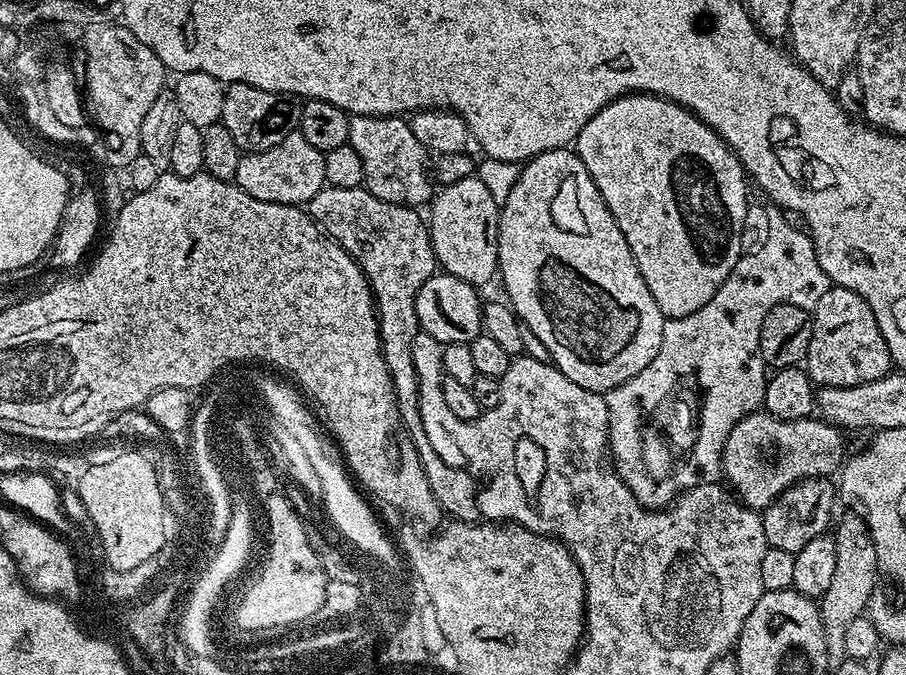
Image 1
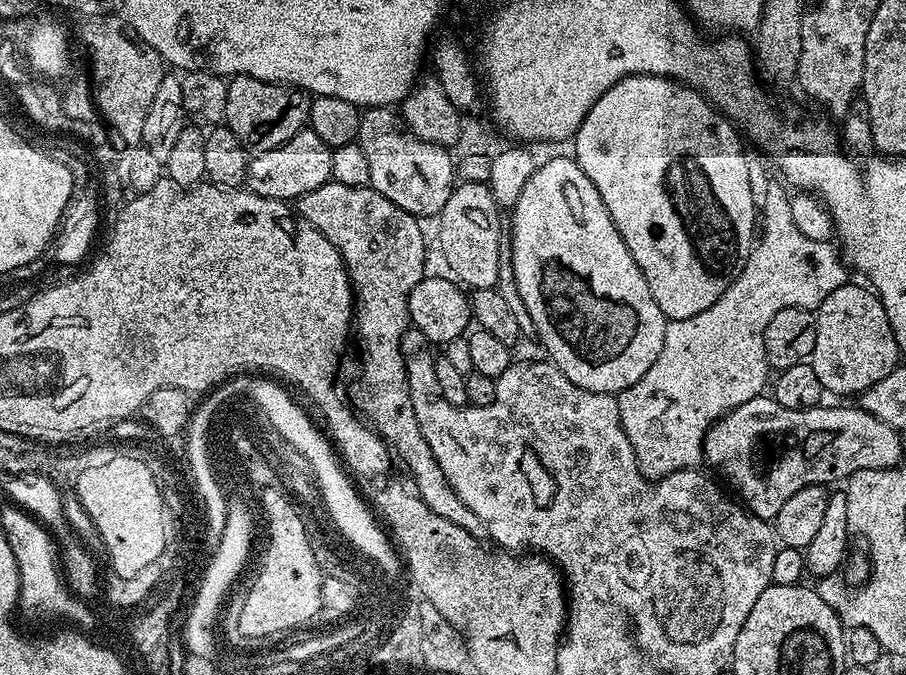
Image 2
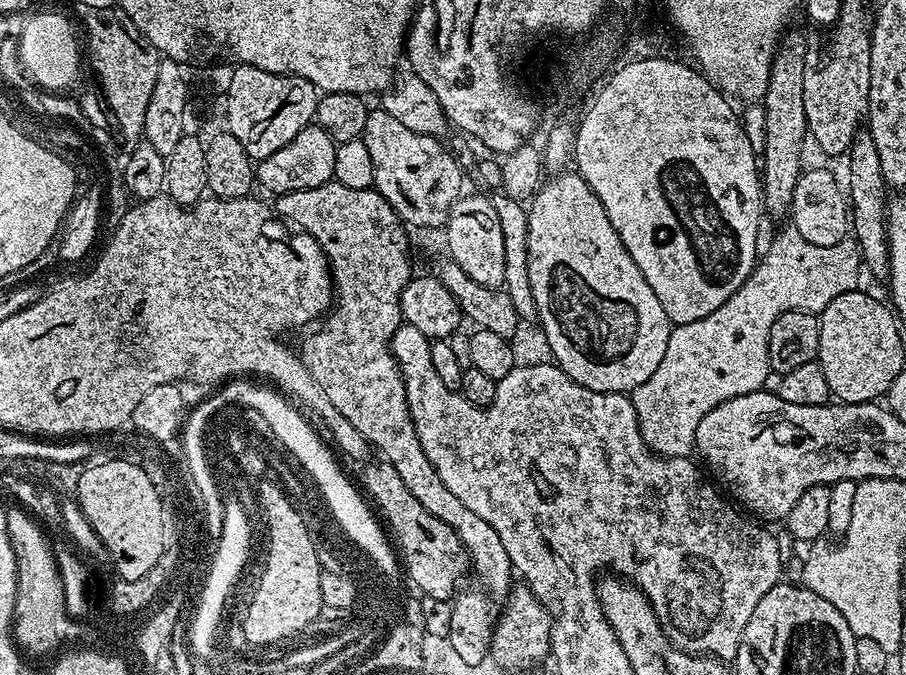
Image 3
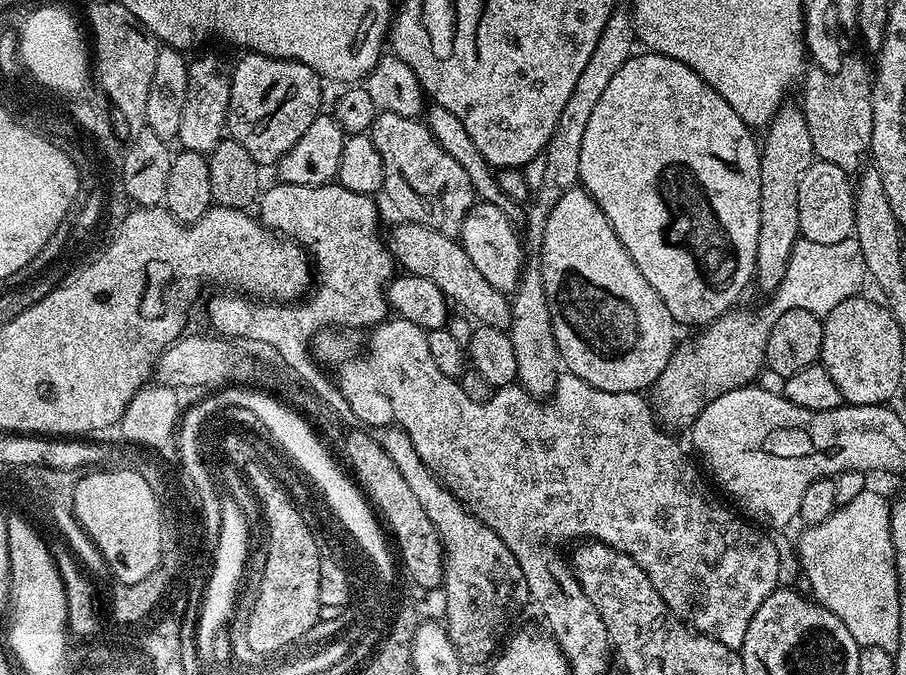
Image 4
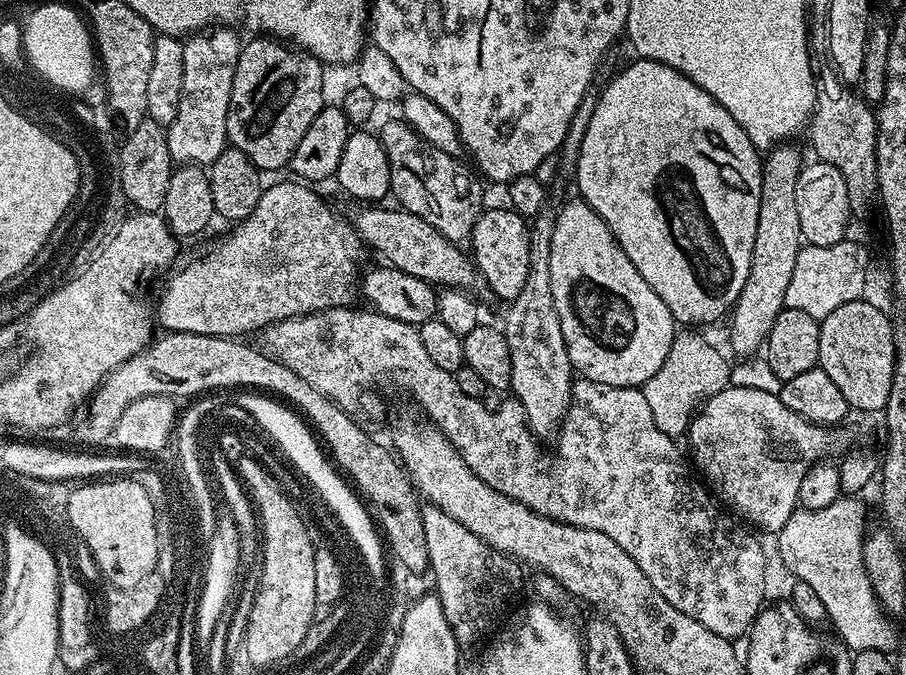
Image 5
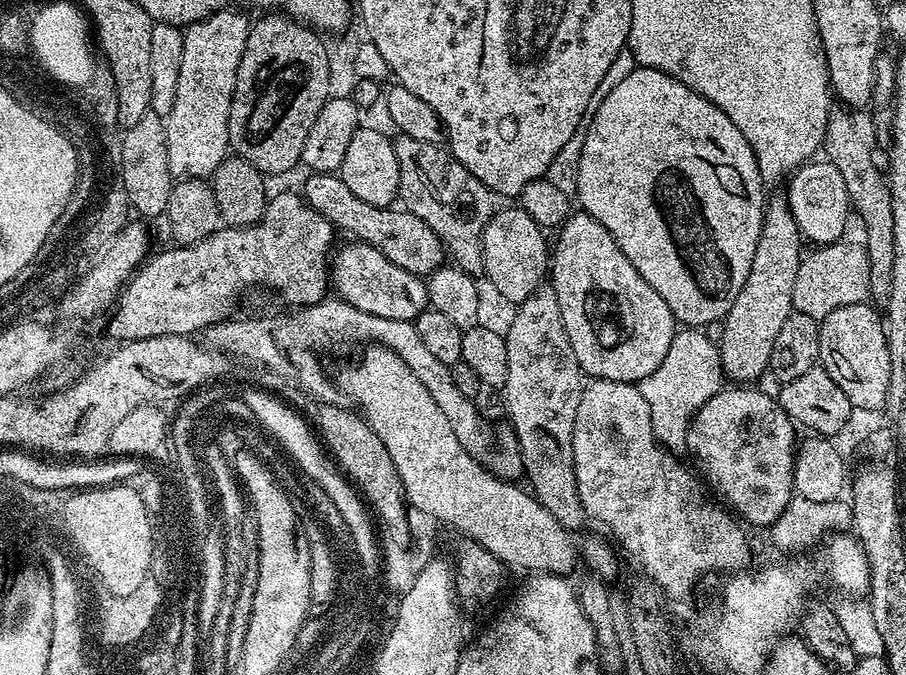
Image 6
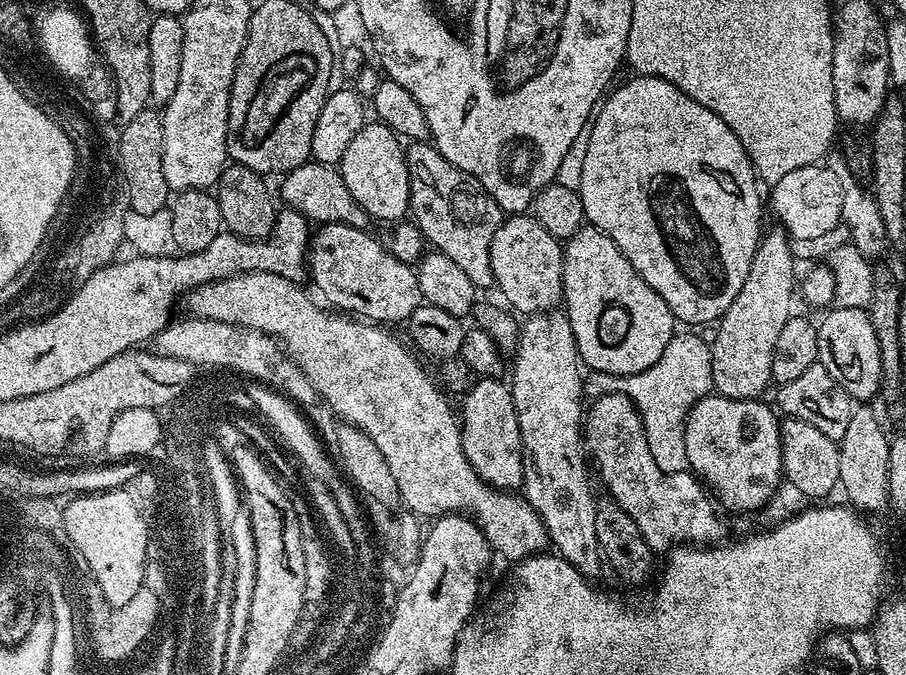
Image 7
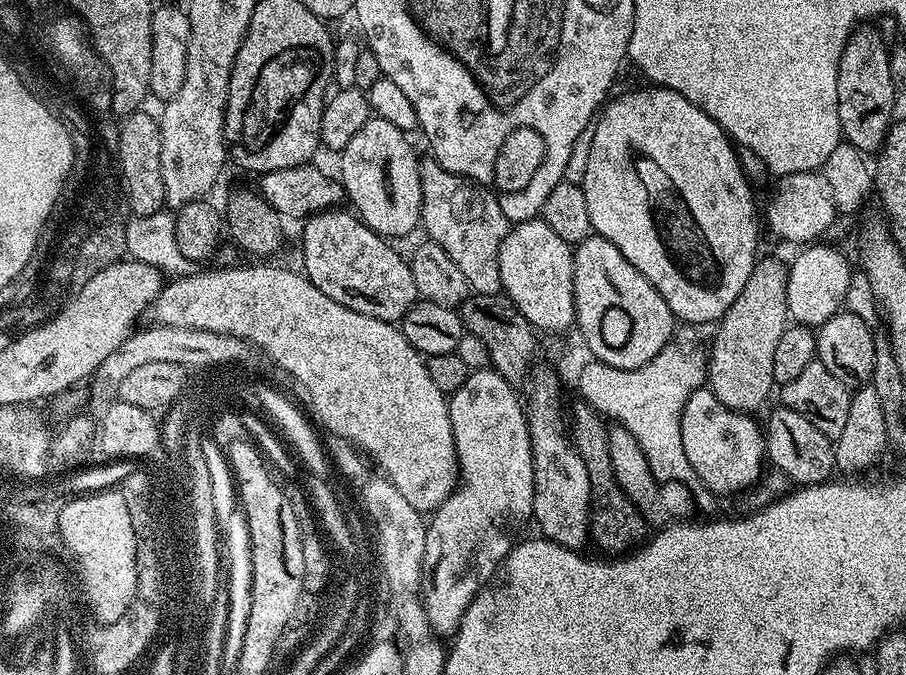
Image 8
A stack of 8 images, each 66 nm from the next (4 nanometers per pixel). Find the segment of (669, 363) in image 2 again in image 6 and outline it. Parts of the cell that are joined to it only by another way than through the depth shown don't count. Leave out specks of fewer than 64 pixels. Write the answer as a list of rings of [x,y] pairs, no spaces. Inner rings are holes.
[[[845,239],[843,242],[817,247],[801,259],[798,278],[794,278],[792,307],[802,314],[810,314],[816,321],[838,310],[838,306],[863,304],[869,299],[870,262],[861,241]]]

